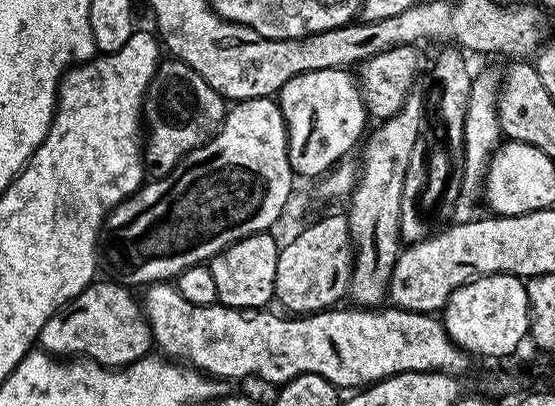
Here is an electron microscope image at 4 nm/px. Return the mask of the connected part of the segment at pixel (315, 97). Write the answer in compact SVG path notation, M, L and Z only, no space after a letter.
M346 69L338 70L314 70L293 76L283 87L279 89L277 101L283 119L287 125L287 155L292 171L303 178L315 178L326 175L336 164L342 163L343 158L355 145L360 145L365 131L368 129L369 115L363 106L363 94L359 90L359 83L351 78Z

